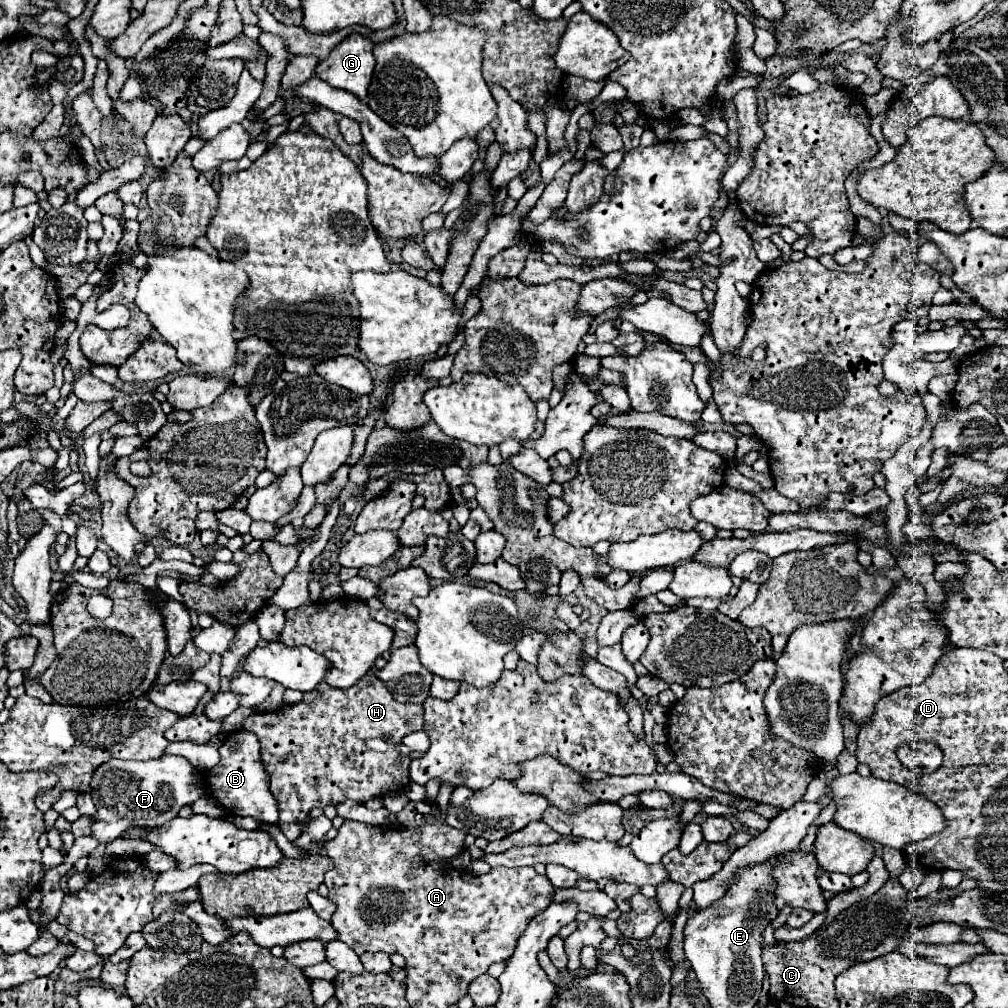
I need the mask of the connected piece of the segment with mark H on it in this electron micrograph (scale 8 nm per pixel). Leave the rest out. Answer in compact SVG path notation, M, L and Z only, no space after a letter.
M376 674L362 676L354 686L338 690L320 682L314 690L294 706L282 706L274 712L256 712L244 720L244 730L250 730L260 740L260 752L266 772L270 774L270 790L280 808L278 826L288 840L300 836L300 826L314 806L338 804L344 800L368 802L388 792L400 792L410 784L410 758L396 752L396 744L410 732L422 730L424 708L418 704L402 704L386 690L386 684Z

